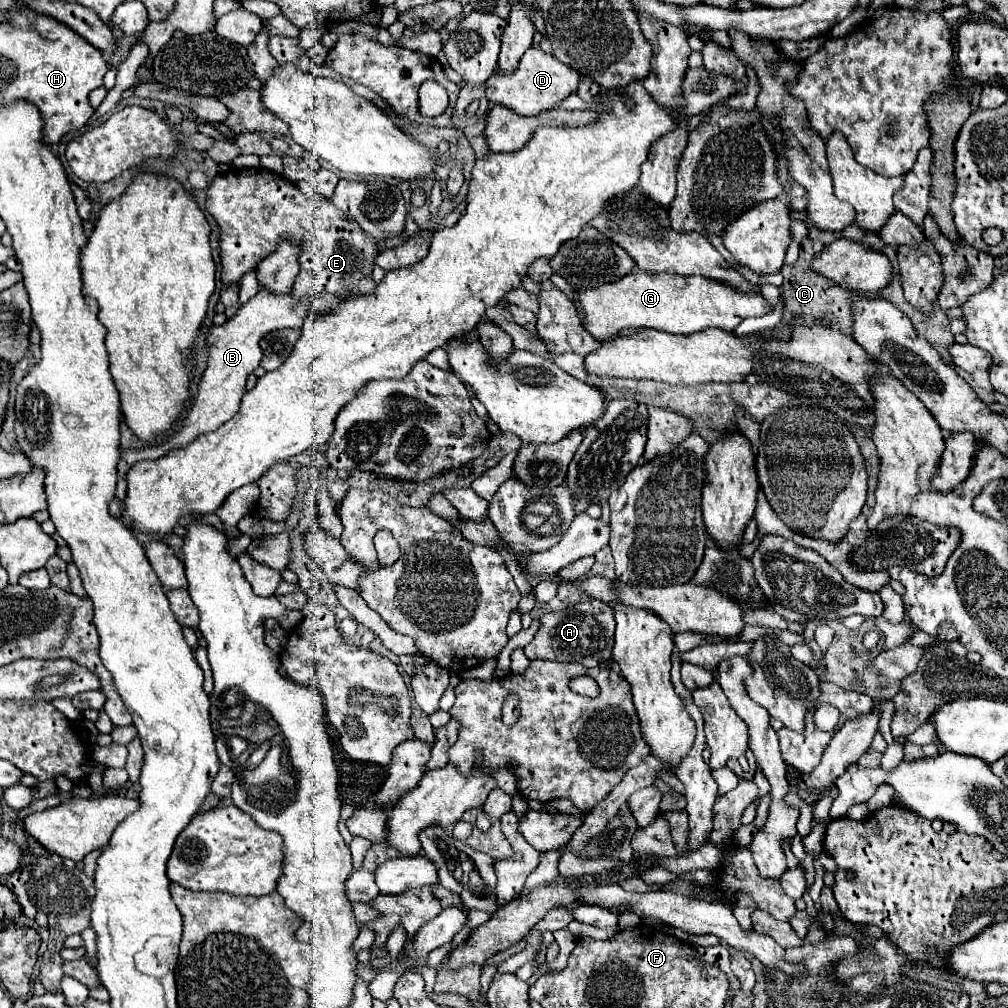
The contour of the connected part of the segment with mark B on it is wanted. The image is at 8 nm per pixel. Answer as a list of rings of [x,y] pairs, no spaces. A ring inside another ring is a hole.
[[[259,287],[257,295],[253,295],[247,303],[243,303],[231,319],[227,319],[219,327],[211,327],[211,335],[207,339],[207,343],[209,343],[207,369],[205,369],[205,373],[199,381],[197,399],[193,403],[193,409],[189,411],[187,419],[183,421],[183,427],[157,447],[149,447],[149,449],[143,449],[143,451],[121,453],[119,475],[125,477],[135,461],[163,457],[169,451],[169,445],[171,445],[171,449],[183,447],[183,443],[191,443],[195,437],[199,437],[203,433],[209,433],[209,431],[215,431],[219,425],[229,421],[239,411],[241,397],[245,395],[247,375],[253,373],[263,359],[263,351],[259,347],[259,341],[267,333],[273,333],[273,331],[279,331],[279,329],[301,329],[303,319],[307,315],[311,315],[313,305],[315,305],[313,297],[297,301],[291,291],[289,293],[271,293],[267,287]]]

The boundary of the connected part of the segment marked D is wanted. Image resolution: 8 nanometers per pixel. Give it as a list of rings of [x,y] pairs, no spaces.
[[[529,47],[521,57],[515,71],[495,71],[485,81],[485,95],[491,103],[513,109],[519,115],[539,115],[539,111],[553,109],[559,101],[577,91],[579,73],[565,63],[559,63],[553,55],[543,53],[539,47]]]

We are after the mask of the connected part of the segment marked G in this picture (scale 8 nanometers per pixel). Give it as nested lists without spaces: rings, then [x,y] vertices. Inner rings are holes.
[[[633,269],[629,275],[599,287],[573,289],[581,311],[585,313],[583,327],[597,341],[615,337],[629,327],[651,327],[673,335],[691,335],[709,327],[733,331],[743,319],[759,317],[771,311],[771,305],[761,293],[739,293],[723,283],[703,277],[681,277],[671,273],[647,273]]]

